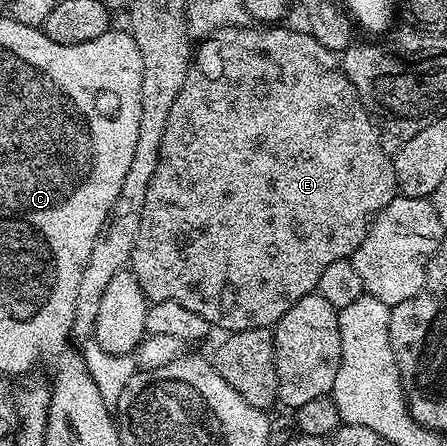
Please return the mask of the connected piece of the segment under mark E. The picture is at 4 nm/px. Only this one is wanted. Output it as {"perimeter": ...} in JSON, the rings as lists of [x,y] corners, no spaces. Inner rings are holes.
{"perimeter":[[[285,26],[220,28],[217,32],[204,37],[198,43],[201,44],[198,48],[196,45],[195,51],[191,56],[189,73],[183,82],[183,90],[179,90],[179,98],[175,98],[175,106],[171,106],[171,114],[167,114],[167,130],[163,134],[163,142],[159,150],[159,166],[155,170],[155,178],[151,178],[151,186],[147,186],[147,198],[143,202],[143,218],[139,222],[139,238],[135,238],[131,271],[135,278],[138,279],[139,286],[142,287],[146,299],[149,302],[179,302],[179,306],[187,306],[187,310],[195,310],[195,314],[200,314],[202,318],[207,318],[210,326],[214,329],[222,328],[222,333],[225,334],[242,332],[252,328],[272,329],[279,322],[279,318],[283,318],[283,314],[287,314],[287,310],[291,310],[291,306],[295,306],[295,302],[299,302],[299,298],[317,291],[319,277],[323,274],[323,270],[327,270],[327,266],[331,266],[331,262],[348,260],[352,257],[353,251],[360,246],[363,238],[368,234],[369,225],[372,224],[373,219],[399,195],[397,183],[395,182],[395,166],[390,153],[388,151],[385,153],[385,148],[381,145],[382,129],[375,123],[369,109],[365,107],[365,103],[359,98],[355,86],[347,78],[347,74],[343,69],[341,69],[338,53],[320,44],[308,31],[296,32],[293,28],[281,27]]]}

